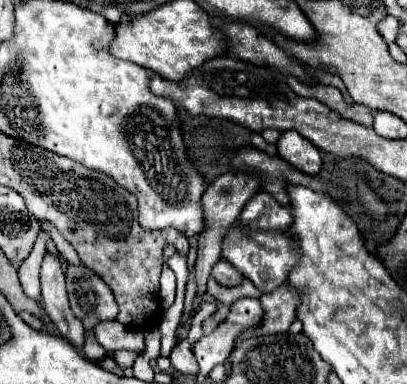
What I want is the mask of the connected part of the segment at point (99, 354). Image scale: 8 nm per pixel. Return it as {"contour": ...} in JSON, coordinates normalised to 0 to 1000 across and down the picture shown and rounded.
{"contour":[[[221,857],[221,862],[211,862],[206,924],[211,924],[221,940],[231,940],[231,945],[241,945],[251,930],[260,930],[260,909],[236,888],[236,878],[231,878],[231,862],[226,862],[226,857]]]}

